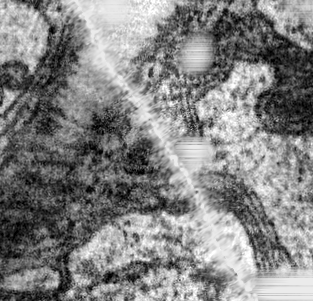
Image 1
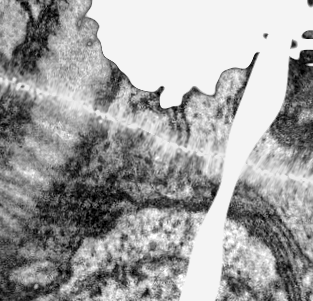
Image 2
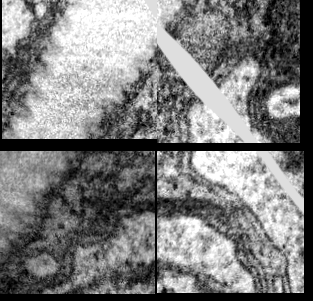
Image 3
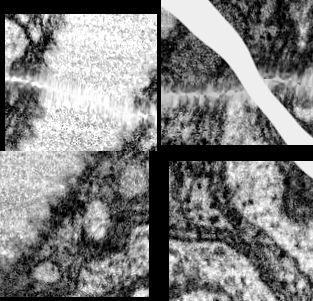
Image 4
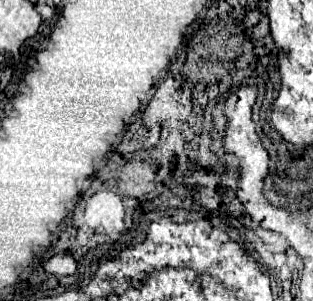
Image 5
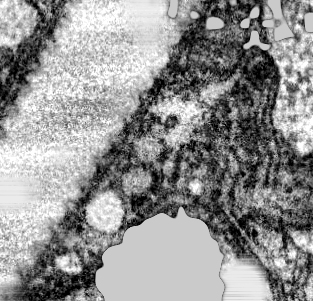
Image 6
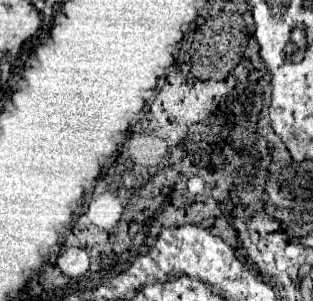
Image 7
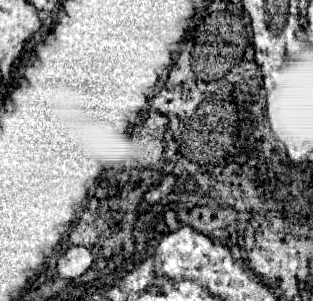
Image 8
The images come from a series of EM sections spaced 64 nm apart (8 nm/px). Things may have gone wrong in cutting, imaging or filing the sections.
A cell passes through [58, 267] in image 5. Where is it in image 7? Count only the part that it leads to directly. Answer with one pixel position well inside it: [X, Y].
[73, 263]

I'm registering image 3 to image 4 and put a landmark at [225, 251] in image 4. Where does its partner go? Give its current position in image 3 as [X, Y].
[194, 230]

